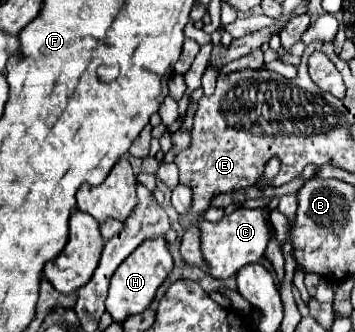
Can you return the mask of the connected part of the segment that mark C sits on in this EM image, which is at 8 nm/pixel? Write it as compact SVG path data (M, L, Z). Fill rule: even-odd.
M273 201L267 209L237 209L231 215L225 215L219 223L209 223L201 219L201 251L205 261L211 267L211 277L215 279L229 279L237 275L237 271L249 263L257 263L267 249L271 239L273 225L269 221L269 213L275 209Z

